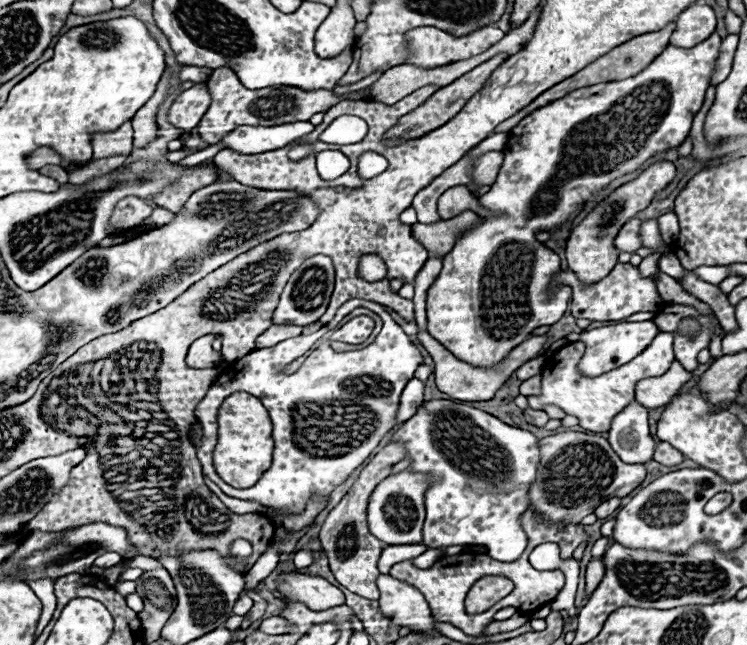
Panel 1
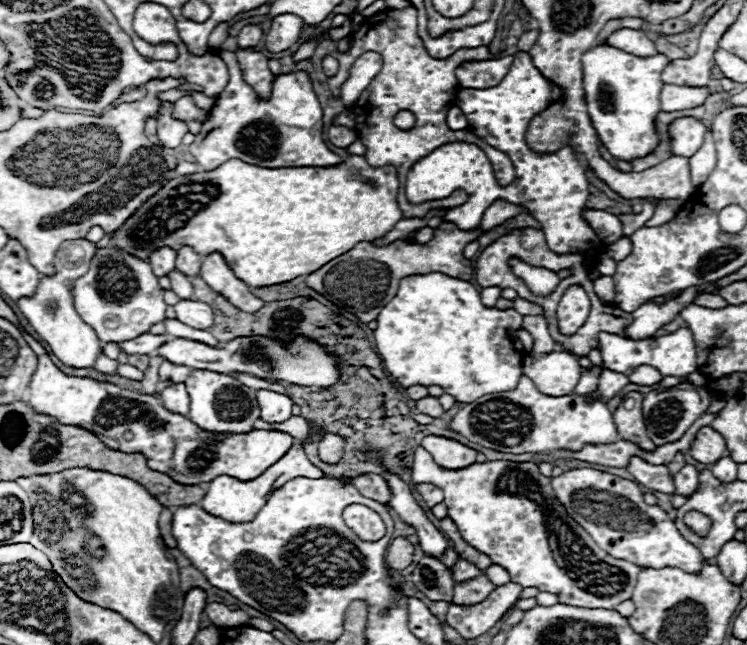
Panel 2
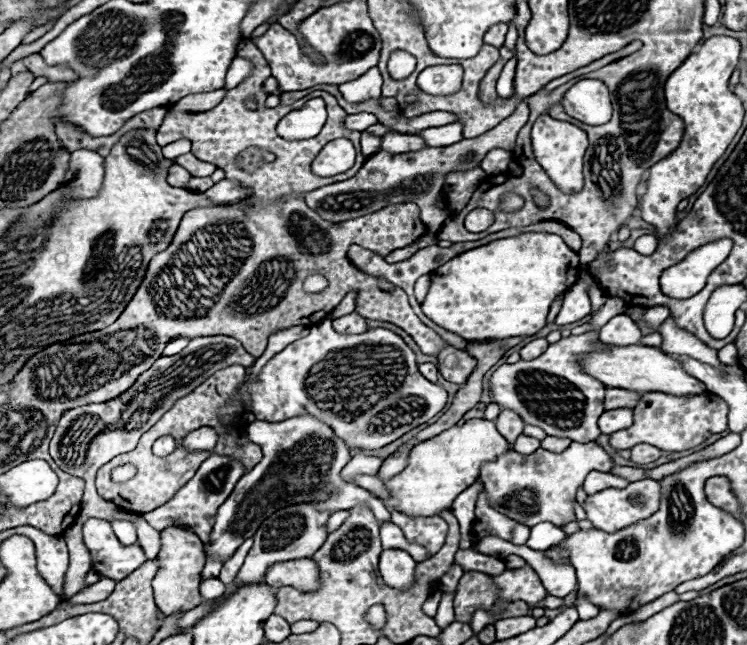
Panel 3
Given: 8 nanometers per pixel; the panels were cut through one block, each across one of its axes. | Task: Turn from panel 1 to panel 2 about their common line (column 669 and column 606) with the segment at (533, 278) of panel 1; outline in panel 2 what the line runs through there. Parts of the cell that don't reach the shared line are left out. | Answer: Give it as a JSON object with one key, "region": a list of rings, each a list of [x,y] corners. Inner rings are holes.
{"region":[[[594,46],[582,56],[582,82],[586,92],[586,106],[592,126],[602,146],[618,160],[632,162],[648,156],[658,146],[658,134],[654,130],[654,118],[660,112],[660,80],[662,70],[668,66],[664,54],[640,58],[626,54],[612,46]]]}

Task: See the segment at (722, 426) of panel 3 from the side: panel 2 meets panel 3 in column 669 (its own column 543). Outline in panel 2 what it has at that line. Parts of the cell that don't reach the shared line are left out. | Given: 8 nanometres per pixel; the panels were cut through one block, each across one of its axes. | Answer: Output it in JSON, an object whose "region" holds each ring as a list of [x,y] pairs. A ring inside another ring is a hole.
{"region":[[[522,376],[518,386],[510,392],[490,394],[466,404],[452,420],[450,430],[462,434],[474,444],[496,452],[524,454],[524,452],[554,452],[554,450],[580,450],[584,444],[610,444],[618,442],[612,412],[606,402],[586,402],[586,396],[546,396],[538,392],[528,376]]]}

